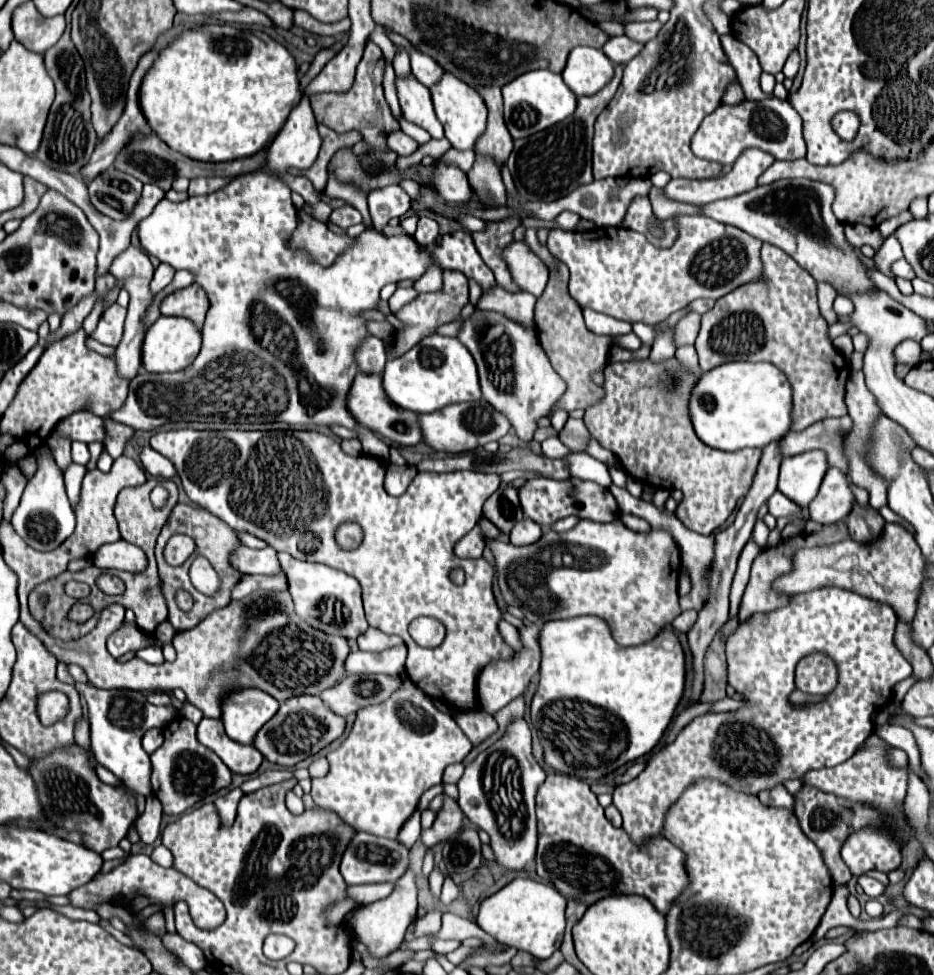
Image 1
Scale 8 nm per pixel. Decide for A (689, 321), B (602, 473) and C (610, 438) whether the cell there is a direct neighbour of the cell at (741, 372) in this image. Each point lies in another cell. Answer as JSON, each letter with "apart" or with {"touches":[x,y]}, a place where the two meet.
{"A":"apart","B":"apart","C":{"touches":[700,438]}}

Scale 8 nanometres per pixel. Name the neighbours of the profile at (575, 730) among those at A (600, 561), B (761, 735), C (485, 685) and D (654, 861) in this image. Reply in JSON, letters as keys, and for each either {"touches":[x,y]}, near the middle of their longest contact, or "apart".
{"A":{"touches":[610,628]},"B":{"touches":[651,752]},"C":{"touches":[540,649]},"D":{"touches":[572,775]}}

